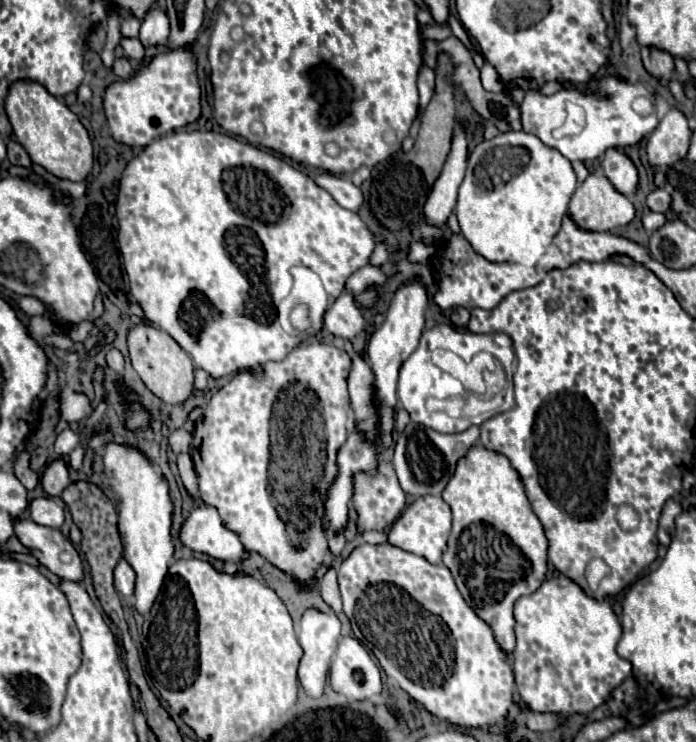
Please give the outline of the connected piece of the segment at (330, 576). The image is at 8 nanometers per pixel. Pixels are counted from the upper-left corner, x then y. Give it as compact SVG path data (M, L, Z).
M329 568L321 580L321 596L333 608L333 612L337 612L337 614L341 612L341 596L339 596L339 584L337 584L335 568Z

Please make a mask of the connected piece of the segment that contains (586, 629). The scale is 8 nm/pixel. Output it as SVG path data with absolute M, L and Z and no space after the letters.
M559 576L559 578L549 578L541 584L541 588L537 592L533 592L531 596L521 596L517 602L515 602L515 634L517 634L517 646L513 650L513 672L515 672L515 684L517 684L517 692L521 696L521 700L525 702L525 706L533 712L555 712L555 714L563 714L563 716L569 716L569 714L591 714L597 706L605 704L611 696L611 692L621 686L627 678L631 678L631 664L627 660L623 660L617 652L615 652L615 646L621 638L621 622L617 618L617 614L613 612L611 604L607 600L595 600L591 596L587 596L583 592L583 588L579 588L579 584L575 584L573 580L569 580L567 576Z

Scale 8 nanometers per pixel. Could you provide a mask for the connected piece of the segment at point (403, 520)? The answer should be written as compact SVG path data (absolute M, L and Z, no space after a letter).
M419 496L394 522L387 532L389 544L427 558L433 564L441 562L441 554L447 550L447 536L451 530L451 508L441 496Z

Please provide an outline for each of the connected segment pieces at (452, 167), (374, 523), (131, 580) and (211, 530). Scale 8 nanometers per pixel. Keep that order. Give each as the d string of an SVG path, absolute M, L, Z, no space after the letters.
M459 126L457 136L453 138L451 154L443 166L443 172L435 182L435 186L431 188L431 194L425 202L425 218L433 226L445 226L457 202L457 190L465 176L465 166L467 166L467 140L463 130L465 128Z
M381 460L377 476L357 474L353 504L359 514L359 530L385 530L387 526L391 526L393 520L401 514L401 510L405 506L405 492L401 490L401 486L397 482L393 466L387 464L385 460Z
M121 558L119 564L115 566L115 588L123 596L129 596L129 598L133 596L133 590L135 590L135 570L127 564L125 558Z
M213 506L191 510L181 528L181 542L193 552L203 552L221 562L249 558L249 550L239 540L239 534L223 524L223 518Z

